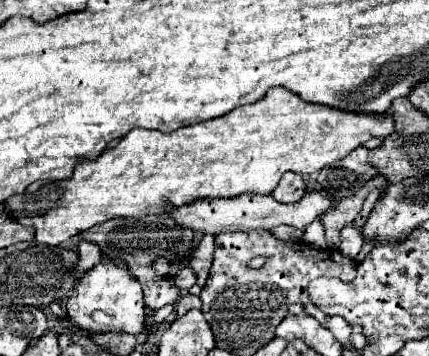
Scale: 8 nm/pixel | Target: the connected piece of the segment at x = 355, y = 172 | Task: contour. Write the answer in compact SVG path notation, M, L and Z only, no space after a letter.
M356 147L350 155L340 161L334 161L330 167L324 167L318 175L318 183L330 191L336 199L350 197L360 191L364 183L378 175L378 169L368 163L370 149Z

